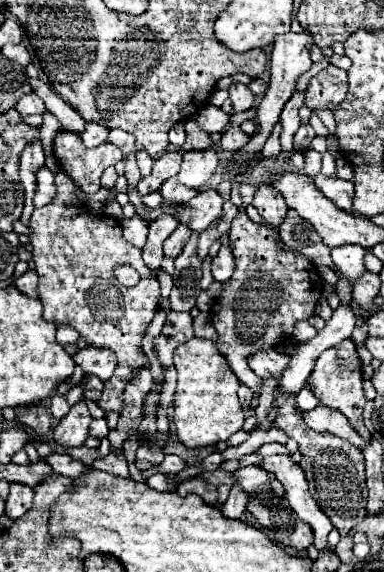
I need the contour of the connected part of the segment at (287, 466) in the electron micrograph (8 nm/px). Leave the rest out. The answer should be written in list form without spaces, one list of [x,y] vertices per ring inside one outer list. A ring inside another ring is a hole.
[[[256,453],[242,456],[240,467],[251,465],[264,467],[266,471],[272,471],[276,475],[276,479],[286,489],[286,499],[292,511],[300,519],[310,523],[310,527],[314,529],[314,547],[318,551],[332,551],[332,545],[328,543],[328,533],[334,529],[334,525],[312,499],[304,473],[300,471],[300,465],[296,465],[290,459],[290,455],[270,455],[265,459],[260,458]]]

